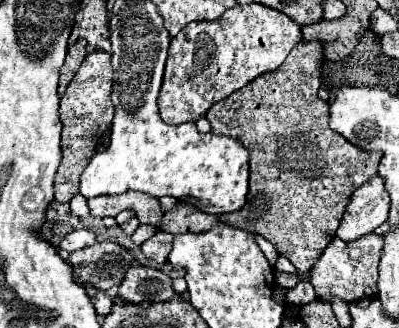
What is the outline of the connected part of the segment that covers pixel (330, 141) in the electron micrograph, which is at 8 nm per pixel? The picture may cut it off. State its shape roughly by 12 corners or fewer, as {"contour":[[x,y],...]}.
{"contour":[[322,44],[216,102],[212,132],[250,152],[248,202],[178,202],[170,234],[224,222],[256,232],[297,274],[378,172],[332,132]]}

